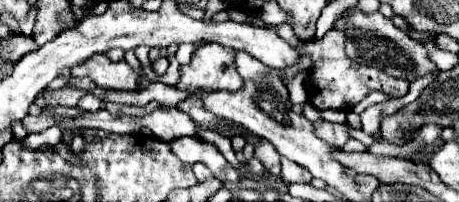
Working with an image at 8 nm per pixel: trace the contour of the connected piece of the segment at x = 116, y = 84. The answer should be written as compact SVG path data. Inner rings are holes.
M97 53L89 57L83 65L71 71L75 77L89 77L95 85L103 89L121 89L121 91L135 91L137 87L137 73L127 61L111 61L105 53Z

